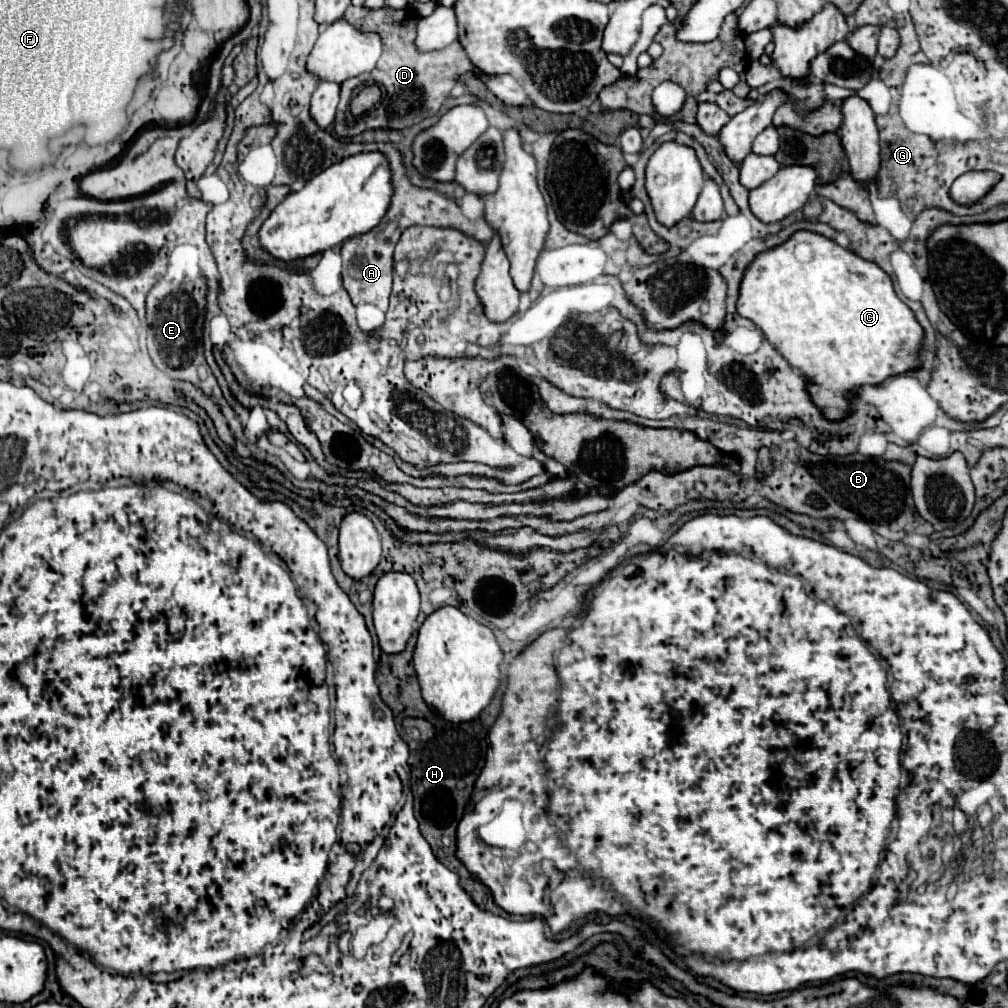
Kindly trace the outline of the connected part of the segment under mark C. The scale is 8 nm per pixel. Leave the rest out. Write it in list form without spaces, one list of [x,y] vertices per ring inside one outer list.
[[[804,229],[754,257],[742,277],[736,311],[760,327],[764,337],[792,367],[808,375],[814,383],[808,387],[812,401],[828,419],[840,419],[848,413],[846,395],[852,393],[854,387],[876,385],[890,375],[914,369],[916,349],[924,335],[914,313],[894,293],[886,271],[874,261],[840,247],[836,241]]]

